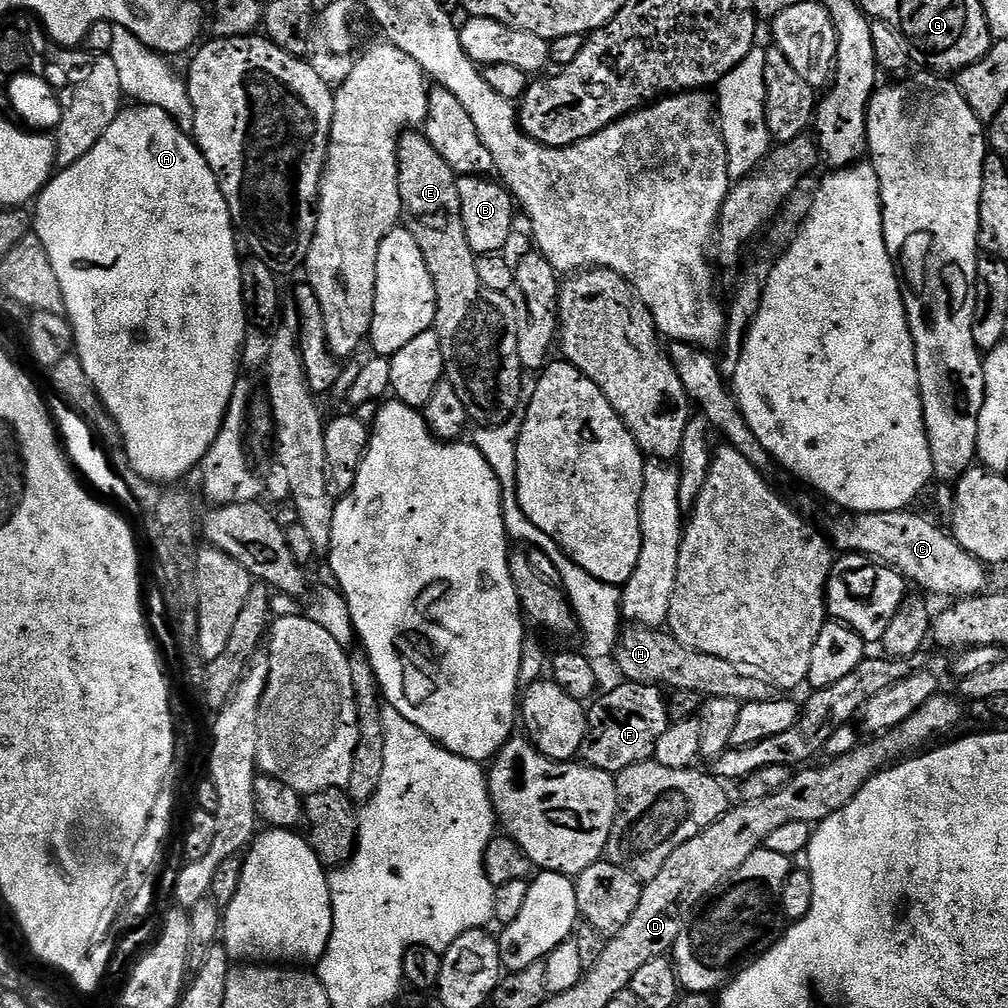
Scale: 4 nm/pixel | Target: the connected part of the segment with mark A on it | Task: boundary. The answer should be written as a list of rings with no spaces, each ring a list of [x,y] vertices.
[[[146,104],[130,107],[125,107],[114,118],[114,122],[110,122],[110,130],[98,138],[94,150],[90,150],[86,158],[78,158],[74,166],[59,169],[45,184],[34,201],[34,235],[42,242],[42,246],[46,246],[50,266],[54,266],[54,274],[58,274],[64,312],[72,308],[72,320],[76,320],[76,333],[72,336],[74,353],[81,360],[104,408],[116,423],[126,461],[142,479],[152,484],[172,486],[182,481],[180,479],[191,468],[192,471],[199,469],[210,446],[218,438],[232,401],[234,386],[241,375],[240,351],[244,348],[244,335],[250,331],[250,325],[248,315],[244,312],[244,287],[240,273],[242,256],[236,253],[238,232],[226,206],[226,198],[222,198],[214,170],[210,170],[195,139],[183,133],[175,119],[165,110],[159,109],[157,105]]]

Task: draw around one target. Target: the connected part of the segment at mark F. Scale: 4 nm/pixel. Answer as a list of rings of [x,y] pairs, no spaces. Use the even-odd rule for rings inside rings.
[[[620,682],[605,696],[597,695],[591,701],[587,714],[588,729],[580,747],[579,759],[592,768],[613,774],[653,759],[658,738],[666,734],[670,723],[665,693],[654,684]]]

